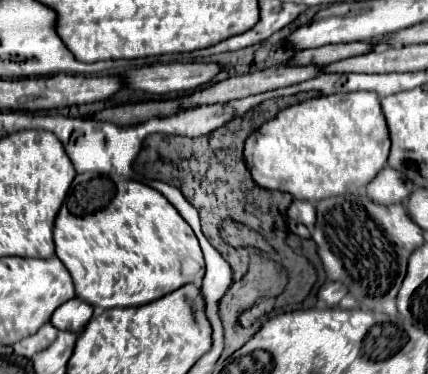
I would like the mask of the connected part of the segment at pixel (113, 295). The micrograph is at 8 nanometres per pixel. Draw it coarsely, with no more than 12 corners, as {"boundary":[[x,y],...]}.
{"boundary":[[78,174],[54,222],[76,296],[142,306],[200,284],[154,188]]}

